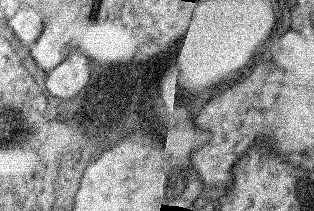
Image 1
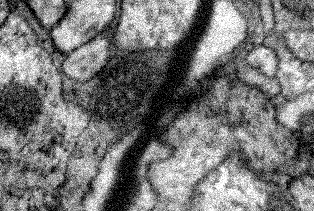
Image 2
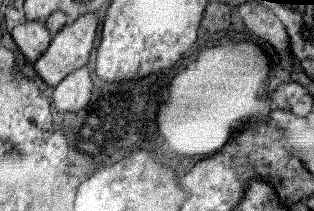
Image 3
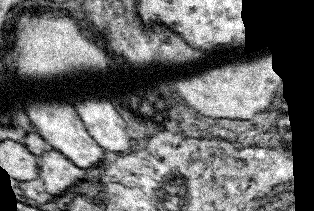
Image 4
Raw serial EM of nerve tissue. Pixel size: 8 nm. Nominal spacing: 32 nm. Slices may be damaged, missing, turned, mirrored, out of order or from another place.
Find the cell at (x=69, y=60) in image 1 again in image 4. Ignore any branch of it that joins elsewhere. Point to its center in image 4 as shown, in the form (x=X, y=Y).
(x=111, y=133)

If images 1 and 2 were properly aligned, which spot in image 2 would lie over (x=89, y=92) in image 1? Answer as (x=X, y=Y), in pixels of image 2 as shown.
(x=106, y=73)

